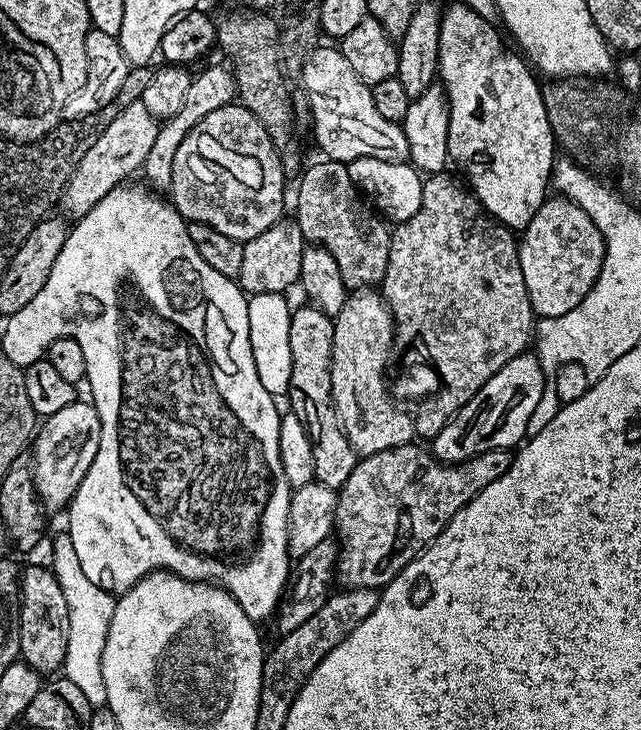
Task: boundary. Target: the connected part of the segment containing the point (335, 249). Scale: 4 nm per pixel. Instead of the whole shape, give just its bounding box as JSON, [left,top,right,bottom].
[294,158,392,290]

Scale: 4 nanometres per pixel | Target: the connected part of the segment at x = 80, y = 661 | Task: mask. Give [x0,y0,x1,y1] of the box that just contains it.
[50,534,117,690]

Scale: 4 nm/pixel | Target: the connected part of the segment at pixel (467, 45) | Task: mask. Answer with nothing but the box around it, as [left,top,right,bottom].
[438,2,558,230]

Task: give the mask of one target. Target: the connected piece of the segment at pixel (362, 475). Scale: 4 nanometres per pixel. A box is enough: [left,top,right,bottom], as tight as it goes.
[335,442,513,590]

